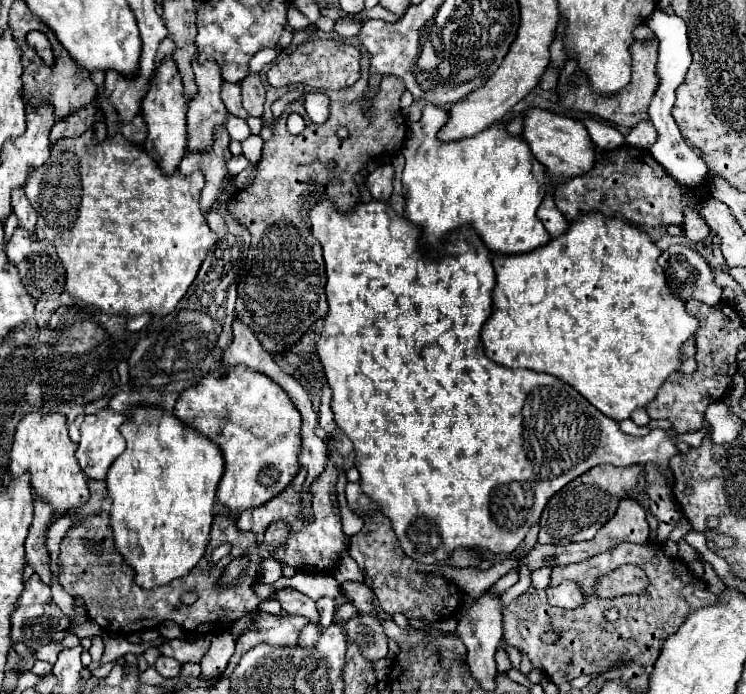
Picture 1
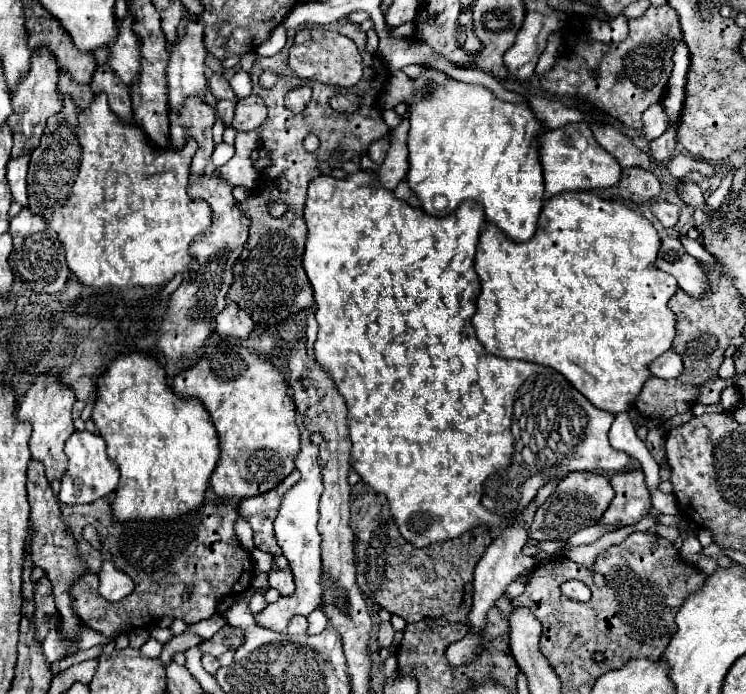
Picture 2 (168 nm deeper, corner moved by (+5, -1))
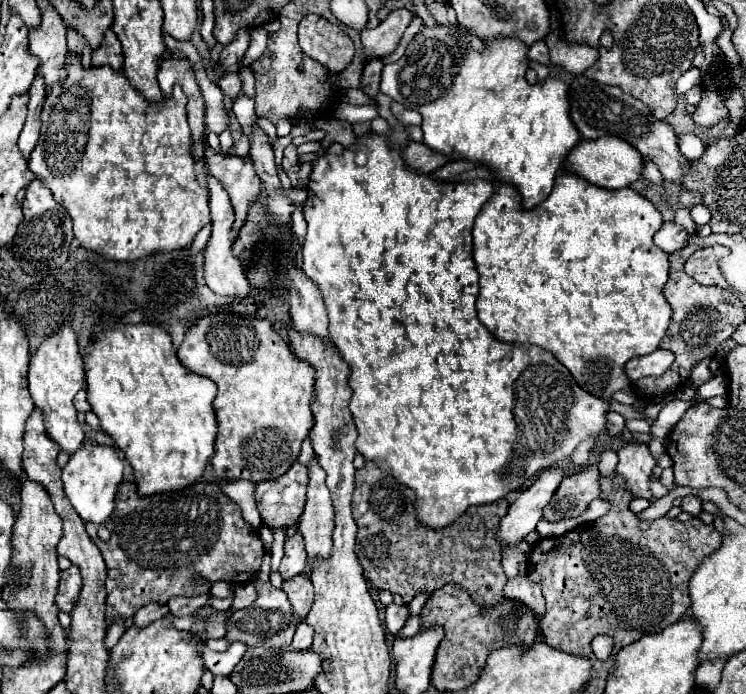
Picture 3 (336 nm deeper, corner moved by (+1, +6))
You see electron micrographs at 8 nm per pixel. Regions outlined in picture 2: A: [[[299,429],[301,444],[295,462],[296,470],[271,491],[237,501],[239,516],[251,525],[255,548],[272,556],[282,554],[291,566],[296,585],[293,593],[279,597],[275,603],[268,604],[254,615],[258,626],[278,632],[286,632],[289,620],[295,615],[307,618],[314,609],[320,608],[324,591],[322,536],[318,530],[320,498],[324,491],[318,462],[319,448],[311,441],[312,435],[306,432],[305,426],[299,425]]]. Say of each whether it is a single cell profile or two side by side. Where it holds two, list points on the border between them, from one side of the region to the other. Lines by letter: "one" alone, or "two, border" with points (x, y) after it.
A: two, border (297, 469), (299, 477), (282, 495), (278, 513), (273, 522), (273, 534), (282, 553)

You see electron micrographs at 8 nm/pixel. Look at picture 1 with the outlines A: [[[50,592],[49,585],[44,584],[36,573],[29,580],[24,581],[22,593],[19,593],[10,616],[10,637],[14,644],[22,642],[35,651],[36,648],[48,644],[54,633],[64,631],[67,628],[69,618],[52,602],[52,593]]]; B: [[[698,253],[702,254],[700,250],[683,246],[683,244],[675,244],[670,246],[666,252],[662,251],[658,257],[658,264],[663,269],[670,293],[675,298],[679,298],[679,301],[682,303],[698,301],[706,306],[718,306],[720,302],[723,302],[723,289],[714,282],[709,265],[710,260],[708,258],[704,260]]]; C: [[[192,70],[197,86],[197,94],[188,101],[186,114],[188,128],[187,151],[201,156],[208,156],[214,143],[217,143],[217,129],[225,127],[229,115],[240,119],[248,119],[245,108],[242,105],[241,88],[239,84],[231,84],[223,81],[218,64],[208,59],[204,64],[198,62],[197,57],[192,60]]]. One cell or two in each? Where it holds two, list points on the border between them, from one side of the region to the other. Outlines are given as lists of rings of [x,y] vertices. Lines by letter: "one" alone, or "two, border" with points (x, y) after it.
A: one
B: one
C: two, border (224, 81), (221, 84), (220, 96), (229, 114)

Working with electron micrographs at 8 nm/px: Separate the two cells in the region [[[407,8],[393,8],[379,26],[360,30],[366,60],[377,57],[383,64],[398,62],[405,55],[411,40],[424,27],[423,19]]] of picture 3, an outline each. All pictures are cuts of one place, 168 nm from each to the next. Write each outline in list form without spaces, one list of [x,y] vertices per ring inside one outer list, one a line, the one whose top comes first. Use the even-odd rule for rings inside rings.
[[[393,8],[385,20],[379,21],[379,26],[372,30],[367,27],[360,30],[366,60],[372,57],[380,59],[394,52],[409,22],[412,21],[413,14],[407,8]]]
[[[415,15],[411,20],[412,21],[409,22],[409,26],[407,26],[396,50],[381,58],[383,64],[398,62],[399,59],[405,55],[404,52],[407,50],[407,46],[409,46],[411,40],[420,32],[420,28],[424,27],[423,19],[421,19],[421,17]]]

